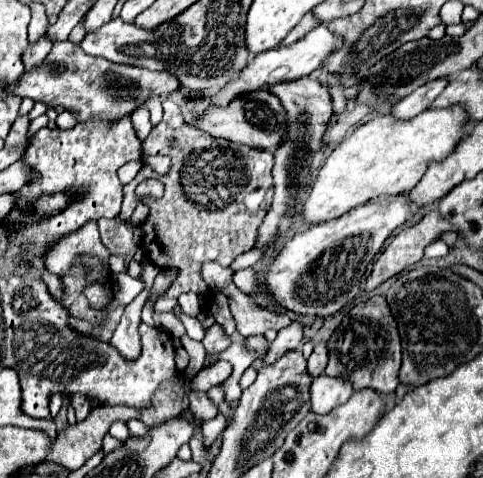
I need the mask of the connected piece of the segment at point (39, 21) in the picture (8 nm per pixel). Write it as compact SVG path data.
M29 5L31 7L31 23L29 23L29 41L35 43L41 33L47 31L49 27L49 21L47 21L47 15L45 15L45 7L43 5Z

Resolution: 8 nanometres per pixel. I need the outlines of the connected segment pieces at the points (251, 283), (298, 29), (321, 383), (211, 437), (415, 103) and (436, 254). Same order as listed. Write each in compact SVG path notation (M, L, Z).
M239 269L233 273L233 283L243 291L243 293L253 293L257 289L257 275L253 269Z
M307 13L307 15L305 15L305 17L303 17L295 27L293 27L293 31L291 31L289 35L307 35L307 31L311 31L315 25L317 25L317 23L315 23L313 15Z
M321 375L311 383L311 411L319 415L327 415L333 407L347 403L351 395L353 389L349 381Z
M221 413L217 417L201 423L201 435L203 435L205 449L211 447L211 443L217 439L217 435L223 431L223 427L225 427L225 415L221 415Z
M435 79L429 81L421 87L417 87L413 93L405 95L395 107L391 107L391 115L395 119L411 119L415 115L419 115L421 111L425 111L429 107L429 103L443 91L443 87L447 85L447 79Z
M438 239L437 241L431 242L424 251L424 256L426 258L439 258L447 255L449 252L449 247L442 240Z

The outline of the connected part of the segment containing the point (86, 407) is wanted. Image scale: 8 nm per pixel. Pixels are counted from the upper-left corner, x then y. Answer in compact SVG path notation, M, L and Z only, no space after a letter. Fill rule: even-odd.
M73 395L73 409L75 409L75 415L77 415L77 423L81 423L81 419L85 419L91 411L91 405L89 405L89 399L83 397L83 395Z

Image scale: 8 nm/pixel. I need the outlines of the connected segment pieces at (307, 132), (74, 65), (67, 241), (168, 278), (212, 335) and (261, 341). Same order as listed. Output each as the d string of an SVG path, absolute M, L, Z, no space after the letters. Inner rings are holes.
M319 69L311 77L303 77L303 79L297 79L293 83L279 83L279 85L269 87L269 91L275 93L281 99L281 103L287 111L289 129L287 129L287 139L283 141L279 151L275 151L275 165L273 165L275 199L273 199L271 211L267 213L267 217L263 219L263 225L259 229L257 247L265 245L267 241L271 241L277 235L279 221L285 215L285 211L289 207L289 201L295 201L297 207L299 207L303 203L303 199L309 195L311 159L321 149L321 137L325 133L329 117L333 115L333 105L331 105L329 91L323 83L319 83L319 79L315 75L319 75Z
M55 41L45 61L35 67L35 71L25 71L19 83L7 85L7 93L19 95L21 99L29 97L51 107L61 105L75 113L77 121L87 121L89 117L103 121L123 119L123 115L131 115L135 107L145 105L147 101L147 93L131 93L131 65L117 65L107 59L87 55L71 41Z
M95 221L85 223L83 227L79 227L79 231L71 231L71 235L65 235L63 239L59 239L59 243L53 243L47 249L47 253L43 255L43 261L51 273L63 275L69 271L69 267L73 265L73 261L79 253L95 255L107 265L109 251L101 243L99 229L97 229Z
M161 269L160 273L156 276L153 287L149 295L159 295L166 291L166 289L175 280L178 271L175 269Z
M214 323L202 340L202 344L206 350L206 358L203 367L208 368L214 365L216 362L211 361L211 357L224 351L231 344L231 341L231 337L225 335L223 328L218 323Z
M255 335L255 337L247 337L247 347L251 347L253 351L257 351L259 361L261 361L261 359L263 359L263 355L267 353L269 343L265 341L265 337L263 337L263 335Z

